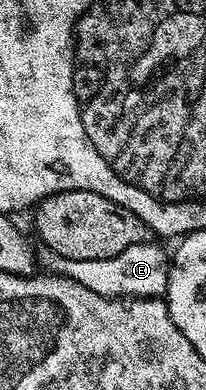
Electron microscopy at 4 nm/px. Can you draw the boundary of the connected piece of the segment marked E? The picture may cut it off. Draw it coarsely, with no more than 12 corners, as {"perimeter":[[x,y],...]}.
{"perimeter":[[155,241],[101,261],[50,253],[44,268],[108,299],[166,296],[169,255]]}

